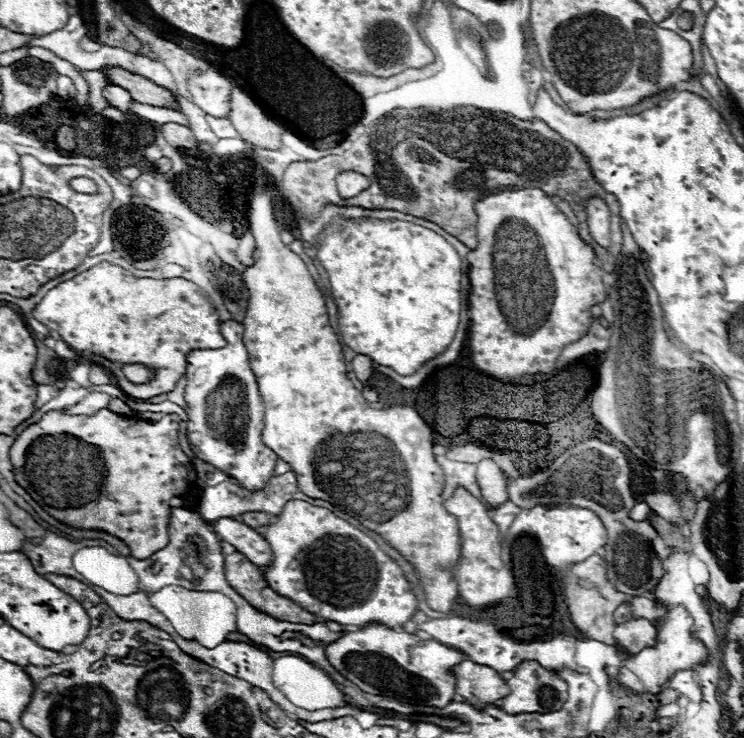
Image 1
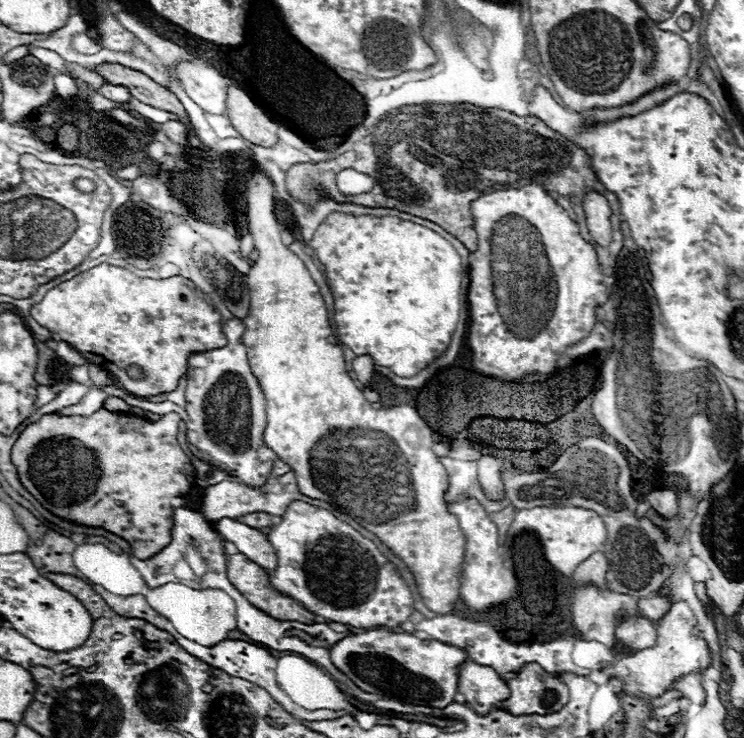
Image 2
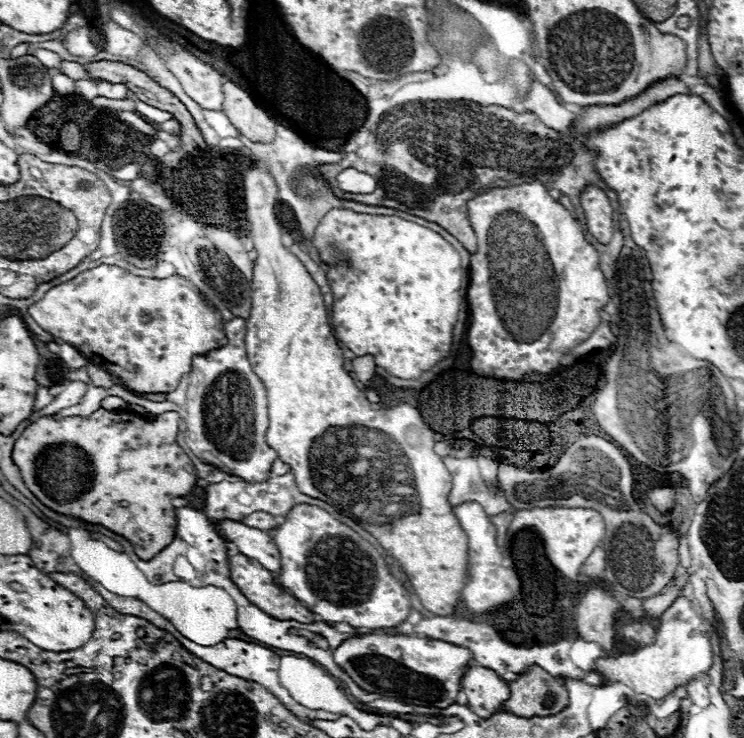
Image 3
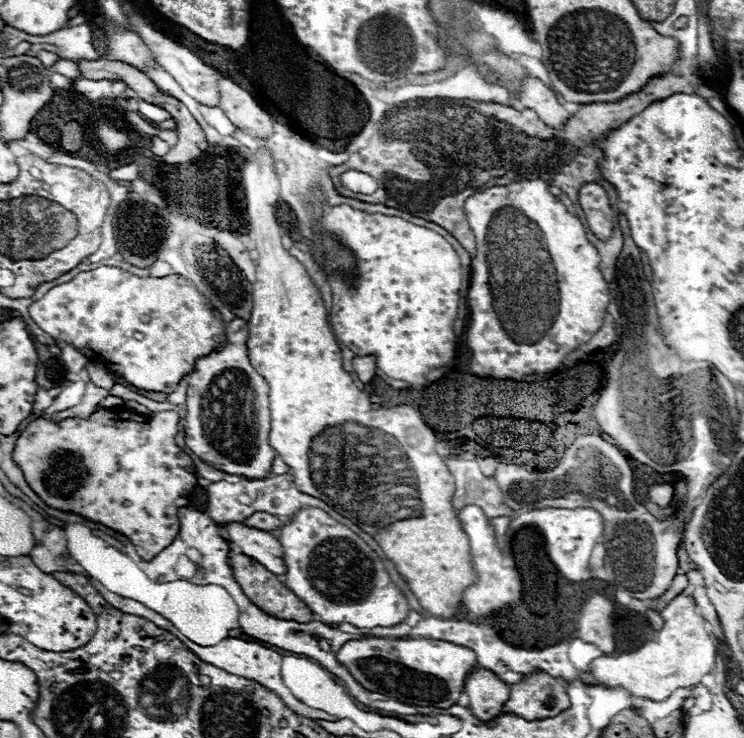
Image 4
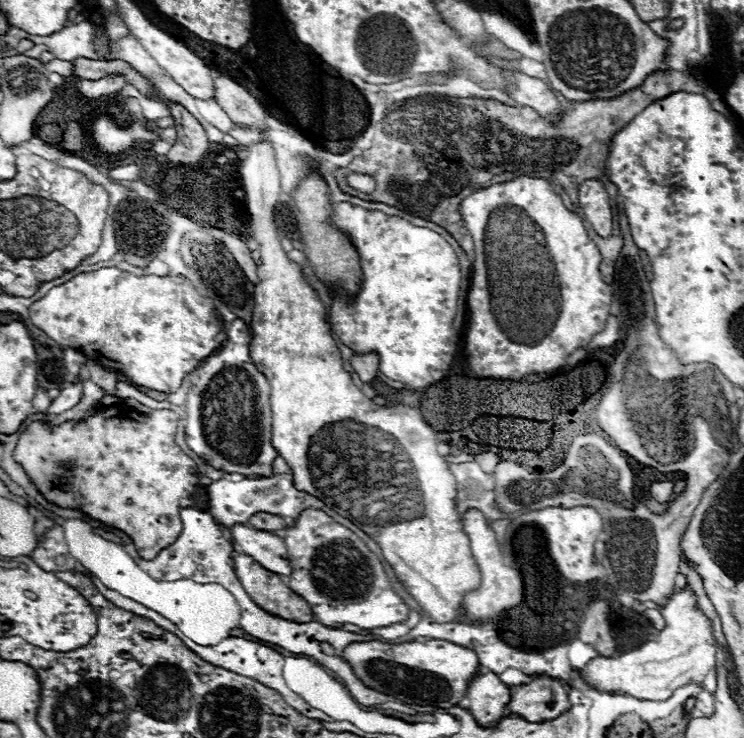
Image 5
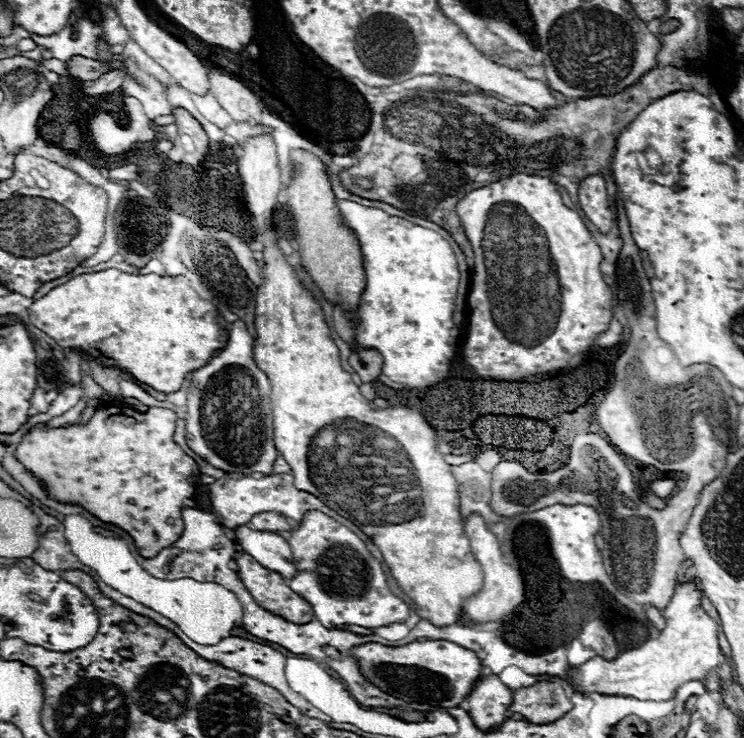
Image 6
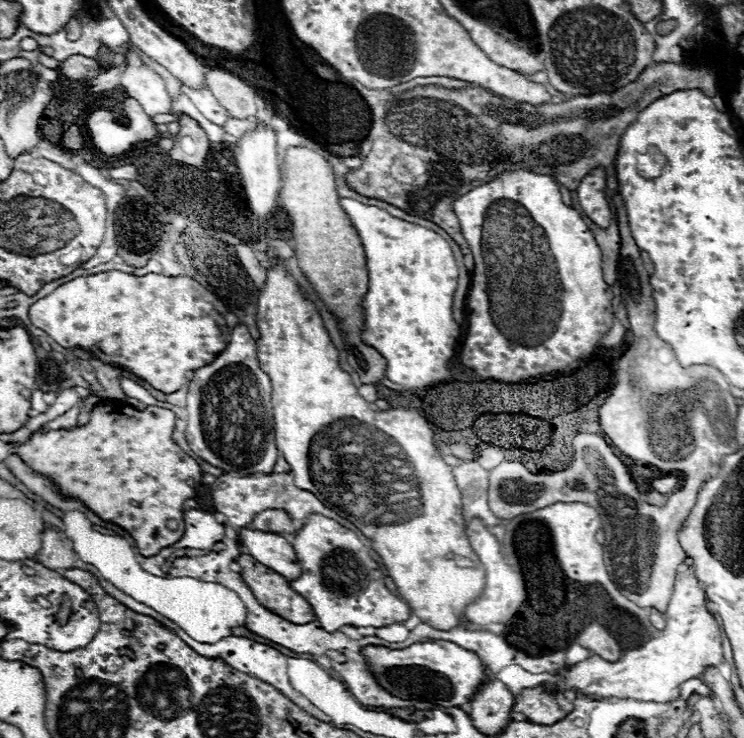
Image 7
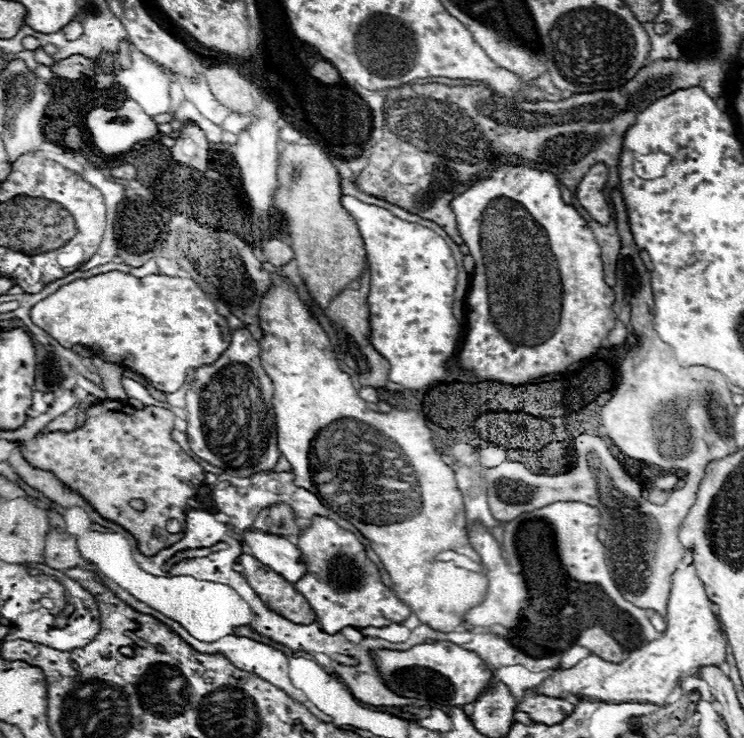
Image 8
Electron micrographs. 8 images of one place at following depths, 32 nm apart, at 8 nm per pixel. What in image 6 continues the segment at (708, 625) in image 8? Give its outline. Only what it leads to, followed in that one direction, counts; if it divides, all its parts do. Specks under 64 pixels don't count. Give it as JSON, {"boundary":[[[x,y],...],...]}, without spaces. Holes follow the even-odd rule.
{"boundary":[[[692,582],[676,586],[670,604],[662,610],[666,618],[666,628],[660,630],[660,638],[644,642],[636,650],[628,650],[614,660],[604,660],[602,656],[590,658],[580,668],[572,668],[570,684],[580,684],[590,692],[612,694],[612,696],[632,696],[638,700],[670,700],[674,690],[690,680],[704,680],[704,676],[722,662],[722,650],[716,638],[716,622],[702,610],[700,592]]]}

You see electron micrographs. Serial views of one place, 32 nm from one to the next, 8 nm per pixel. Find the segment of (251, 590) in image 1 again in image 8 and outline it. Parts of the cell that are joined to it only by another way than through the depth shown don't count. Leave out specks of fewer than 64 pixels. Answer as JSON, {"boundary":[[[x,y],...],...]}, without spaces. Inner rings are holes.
{"boundary":[[[242,554],[238,562],[244,568],[242,576],[270,610],[282,614],[284,618],[296,624],[310,624],[316,620],[316,614],[306,602],[306,598],[298,594],[294,586],[288,580],[284,580],[280,574],[276,574],[274,570],[252,558],[250,554]]]}

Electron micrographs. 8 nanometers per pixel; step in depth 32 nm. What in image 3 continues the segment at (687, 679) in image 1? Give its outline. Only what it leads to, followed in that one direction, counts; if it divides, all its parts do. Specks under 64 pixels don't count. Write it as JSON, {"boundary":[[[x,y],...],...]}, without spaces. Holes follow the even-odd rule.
{"boundary":[[[692,680],[692,682],[684,684],[682,688],[686,690],[688,698],[690,698],[694,704],[698,704],[698,702],[704,702],[704,700],[706,700],[706,696],[708,696],[708,692],[706,692],[706,686],[702,684],[702,680]]]}

